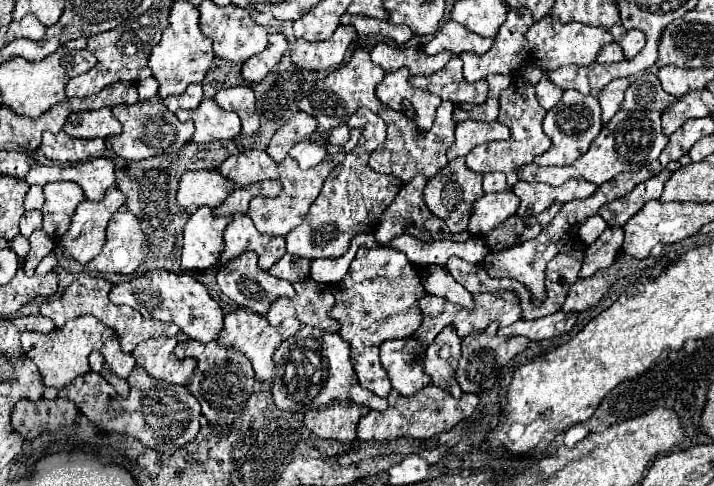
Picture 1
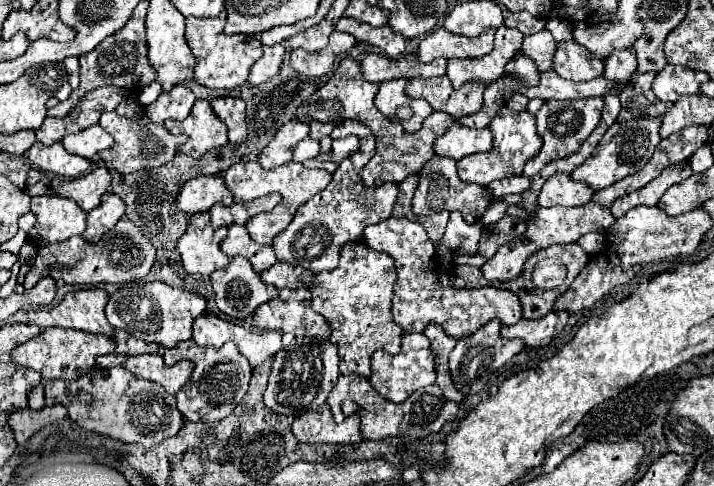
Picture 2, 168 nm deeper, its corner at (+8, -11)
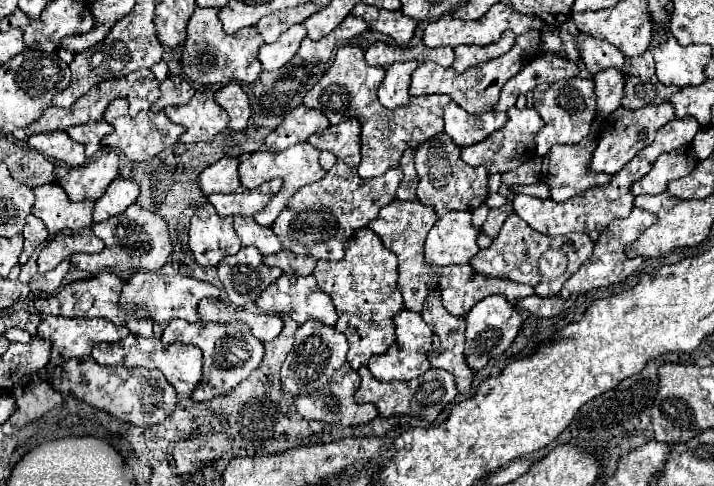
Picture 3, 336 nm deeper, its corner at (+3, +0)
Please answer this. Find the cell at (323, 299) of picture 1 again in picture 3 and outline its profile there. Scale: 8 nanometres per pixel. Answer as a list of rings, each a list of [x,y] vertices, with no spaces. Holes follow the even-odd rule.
[[[282,274],[276,282],[270,284],[270,288],[266,288],[258,300],[256,300],[256,306],[264,312],[270,312],[270,314],[288,314],[290,318],[294,318],[298,324],[304,324],[306,320],[320,320],[328,326],[334,326],[336,324],[336,310],[334,310],[334,304],[332,300],[318,288],[316,284],[316,278],[314,276],[294,276],[294,274]]]

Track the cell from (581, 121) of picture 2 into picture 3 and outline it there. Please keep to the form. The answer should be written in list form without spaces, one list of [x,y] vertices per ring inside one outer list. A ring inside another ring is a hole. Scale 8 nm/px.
[[[572,78],[554,82],[546,92],[534,92],[534,108],[544,120],[542,132],[536,134],[536,154],[544,156],[554,144],[576,144],[590,132],[590,124],[594,120],[594,82],[590,78]]]

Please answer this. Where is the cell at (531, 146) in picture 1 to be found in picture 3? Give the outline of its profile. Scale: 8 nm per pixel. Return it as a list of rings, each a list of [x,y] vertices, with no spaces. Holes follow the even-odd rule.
[[[510,108],[508,110],[508,122],[504,128],[492,132],[490,136],[486,136],[482,142],[472,144],[462,148],[460,158],[468,164],[468,166],[484,166],[490,174],[494,172],[510,172],[518,166],[522,166],[524,162],[528,162],[530,158],[534,158],[534,136],[536,132],[542,128],[542,118],[534,108]]]

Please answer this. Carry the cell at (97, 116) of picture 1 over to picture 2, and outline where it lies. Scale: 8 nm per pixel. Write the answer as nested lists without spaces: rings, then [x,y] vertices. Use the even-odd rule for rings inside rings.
[[[91,125],[89,129],[83,129],[79,133],[71,133],[71,135],[65,135],[63,137],[63,147],[69,151],[69,153],[77,153],[81,157],[87,157],[91,159],[97,151],[101,149],[109,149],[115,141],[113,137],[101,129],[99,125]]]

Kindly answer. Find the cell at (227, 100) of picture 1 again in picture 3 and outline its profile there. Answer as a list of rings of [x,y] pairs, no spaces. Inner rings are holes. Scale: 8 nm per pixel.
[[[230,82],[230,84],[222,86],[214,94],[214,100],[228,112],[228,116],[230,116],[228,128],[230,130],[244,130],[246,128],[248,118],[250,118],[250,102],[248,102],[248,96],[244,94],[244,90],[240,88],[240,84]]]

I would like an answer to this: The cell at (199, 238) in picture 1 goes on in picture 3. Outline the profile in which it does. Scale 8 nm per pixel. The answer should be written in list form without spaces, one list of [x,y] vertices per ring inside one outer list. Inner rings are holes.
[[[212,204],[198,206],[190,222],[190,252],[202,266],[218,266],[218,262],[242,248],[232,228],[232,218],[220,218]]]

